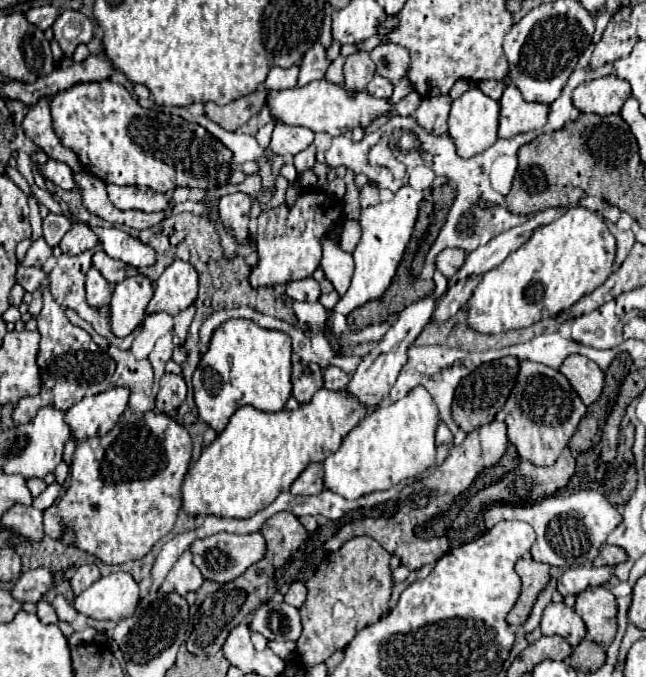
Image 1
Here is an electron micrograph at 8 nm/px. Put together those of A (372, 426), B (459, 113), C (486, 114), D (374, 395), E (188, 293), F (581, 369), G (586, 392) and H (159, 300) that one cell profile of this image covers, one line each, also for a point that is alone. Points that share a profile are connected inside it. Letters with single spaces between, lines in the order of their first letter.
A
B C
D
E H
F G

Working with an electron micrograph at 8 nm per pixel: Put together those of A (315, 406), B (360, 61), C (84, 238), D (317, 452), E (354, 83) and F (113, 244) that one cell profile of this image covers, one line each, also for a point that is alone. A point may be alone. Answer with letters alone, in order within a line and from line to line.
A D
B E
C
F

